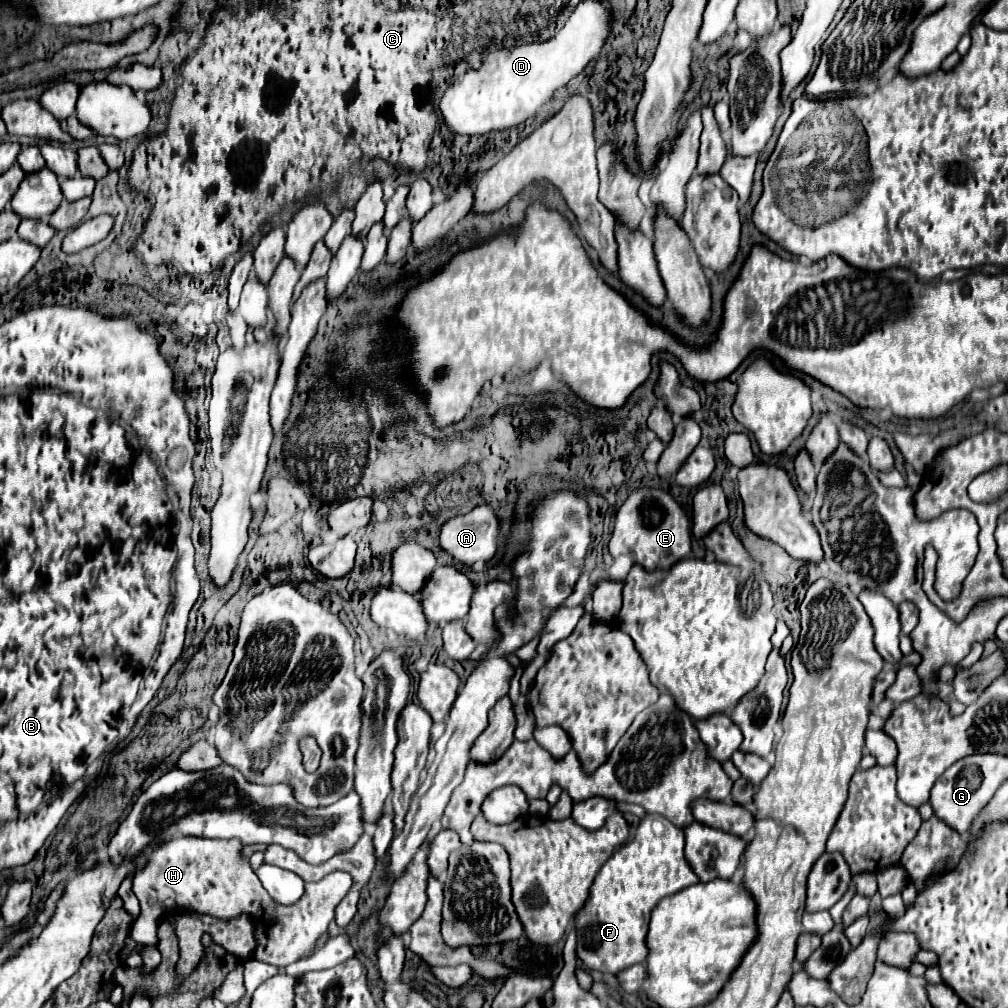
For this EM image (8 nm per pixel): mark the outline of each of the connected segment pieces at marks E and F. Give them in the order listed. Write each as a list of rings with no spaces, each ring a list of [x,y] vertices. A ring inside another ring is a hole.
[[[638,488],[634,492],[630,492],[628,498],[624,500],[624,504],[616,510],[614,532],[612,532],[608,548],[610,548],[613,559],[629,558],[633,564],[642,564],[650,572],[670,568],[680,558],[688,558],[690,548],[692,548],[692,524],[690,524],[686,510],[668,492],[664,492],[660,488]]]
[[[644,816],[630,840],[616,848],[600,868],[588,902],[574,918],[578,958],[590,970],[602,974],[618,974],[632,964],[642,964],[648,956],[646,934],[650,912],[664,896],[672,896],[698,882],[700,878],[692,874],[690,864],[684,860],[684,830],[672,826],[664,816]]]

